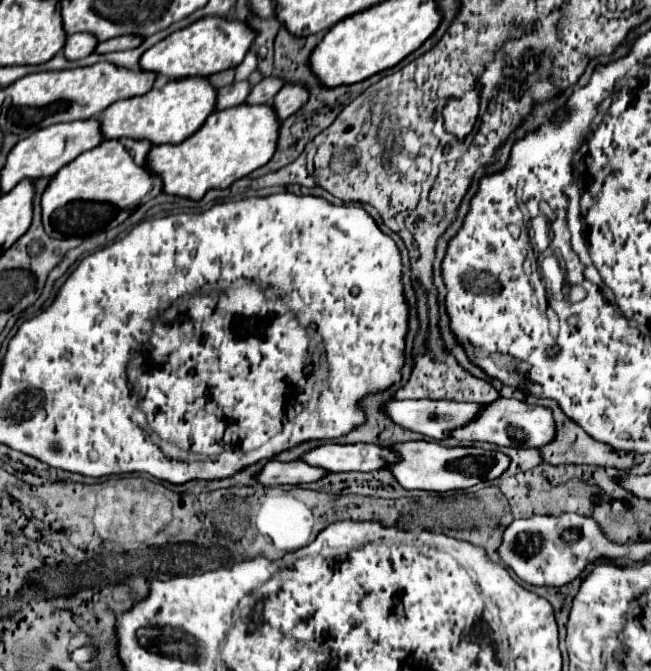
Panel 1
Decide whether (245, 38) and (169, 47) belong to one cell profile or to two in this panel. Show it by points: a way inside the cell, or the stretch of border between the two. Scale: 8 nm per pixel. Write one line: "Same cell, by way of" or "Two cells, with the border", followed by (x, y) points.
Same cell, by way of (231, 52), (208, 54), (190, 61)

